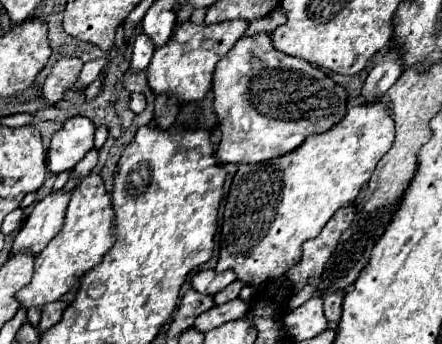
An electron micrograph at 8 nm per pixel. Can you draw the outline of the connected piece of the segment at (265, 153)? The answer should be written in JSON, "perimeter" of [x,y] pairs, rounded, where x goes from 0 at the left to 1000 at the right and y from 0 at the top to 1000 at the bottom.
{"perimeter":[[[609,99],[550,105],[495,174],[482,267],[505,378],[491,459],[509,477],[586,477],[645,453],[695,395],[749,378],[785,326],[785,267],[699,180],[622,145]]]}

